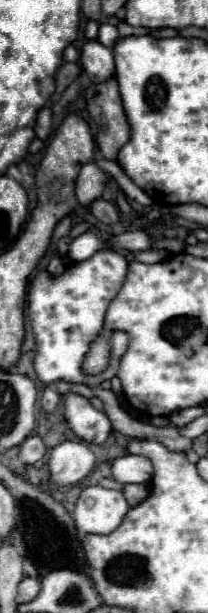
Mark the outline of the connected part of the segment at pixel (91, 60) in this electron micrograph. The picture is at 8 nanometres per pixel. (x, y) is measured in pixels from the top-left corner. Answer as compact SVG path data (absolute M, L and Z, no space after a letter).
M87 40L81 52L81 66L91 80L103 82L115 72L113 50L103 46L99 40Z

